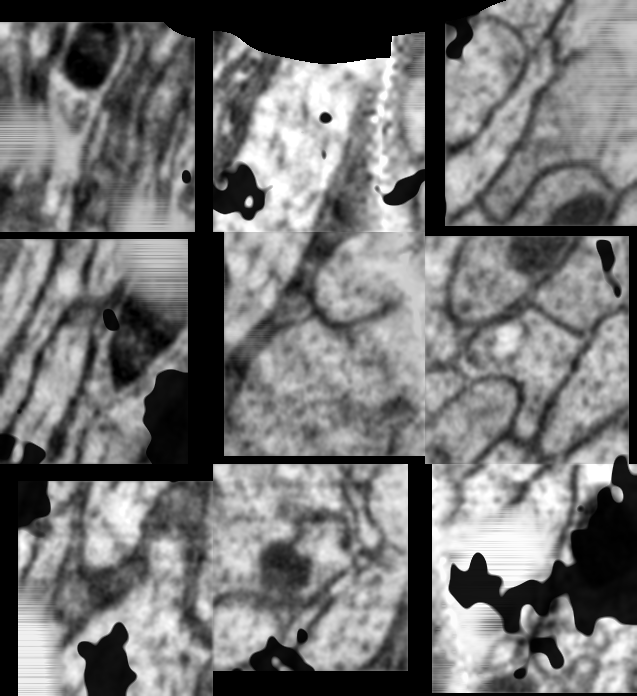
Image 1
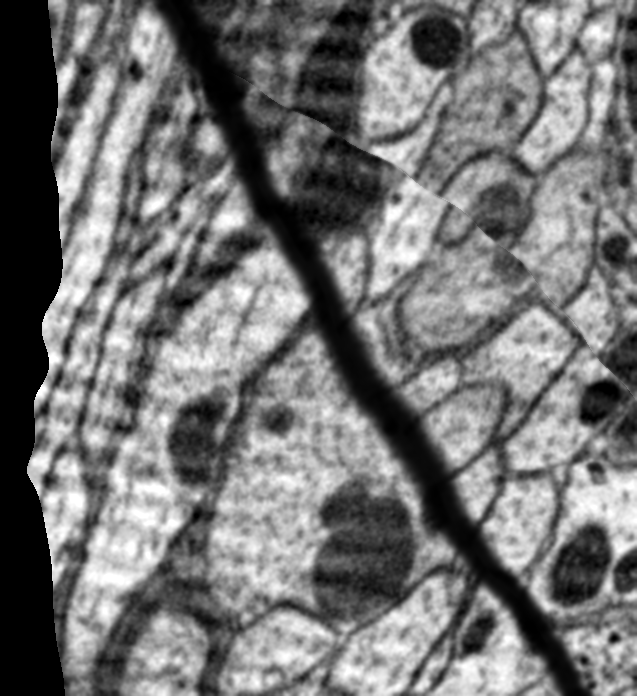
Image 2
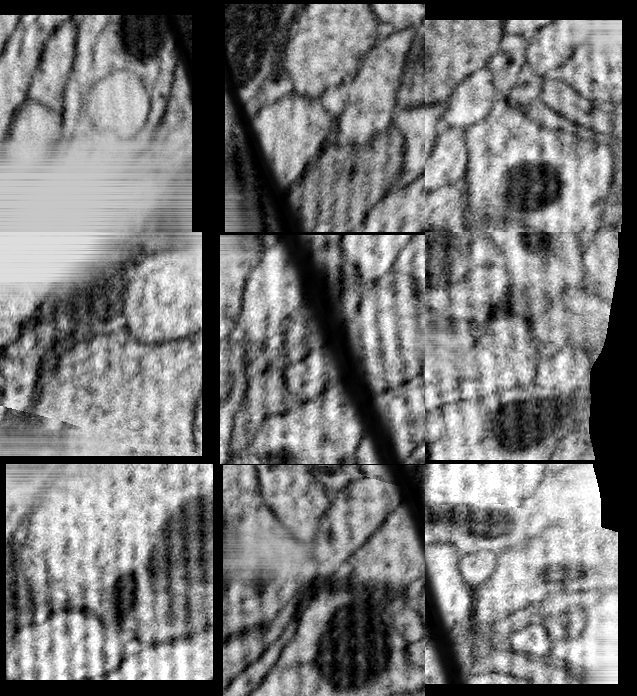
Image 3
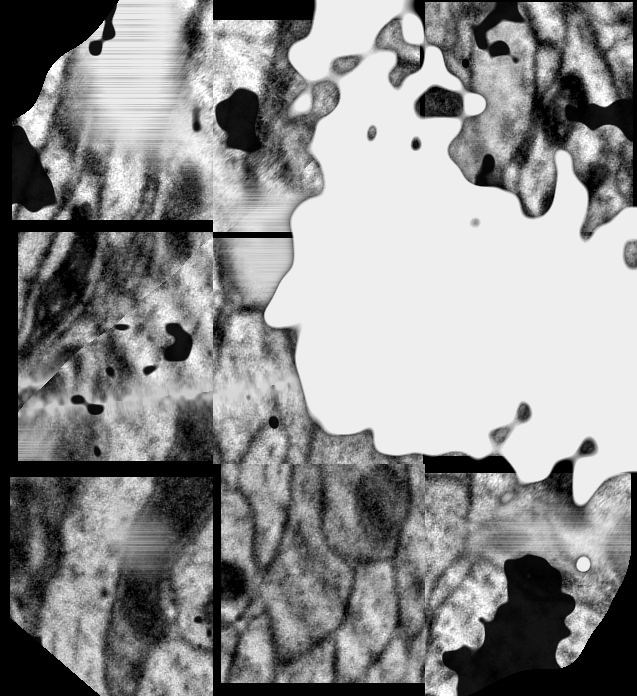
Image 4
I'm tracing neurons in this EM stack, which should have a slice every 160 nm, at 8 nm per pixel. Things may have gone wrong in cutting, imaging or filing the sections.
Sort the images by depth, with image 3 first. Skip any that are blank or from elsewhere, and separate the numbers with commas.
3, 2, 4, 1

